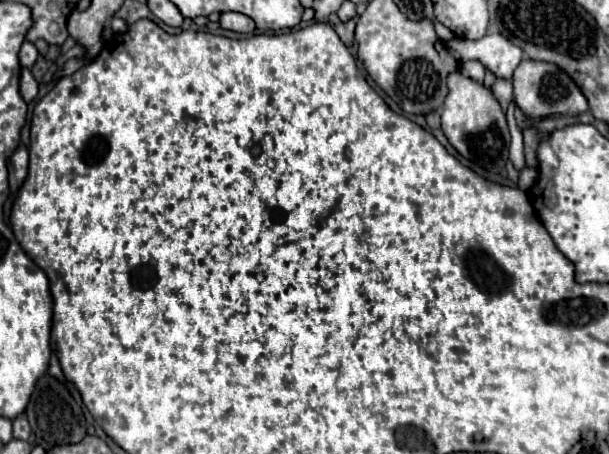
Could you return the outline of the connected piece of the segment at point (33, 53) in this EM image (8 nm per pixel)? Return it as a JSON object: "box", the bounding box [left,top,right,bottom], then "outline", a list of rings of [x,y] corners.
{"box":[20,41,38,69],"outline":[[[24,41],[22,49],[20,49],[20,63],[22,63],[22,67],[32,69],[32,65],[36,63],[36,59],[38,59],[38,51],[36,51],[36,47],[34,47],[32,43]]]}

